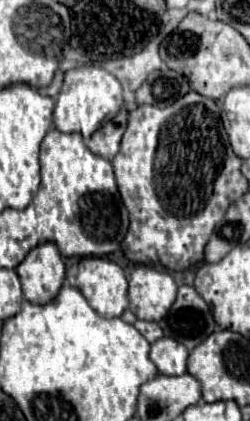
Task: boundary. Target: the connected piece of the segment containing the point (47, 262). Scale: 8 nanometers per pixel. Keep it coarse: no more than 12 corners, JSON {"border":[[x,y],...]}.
{"border":[[55,244],[35,246],[17,266],[23,296],[51,302],[65,282]]}

